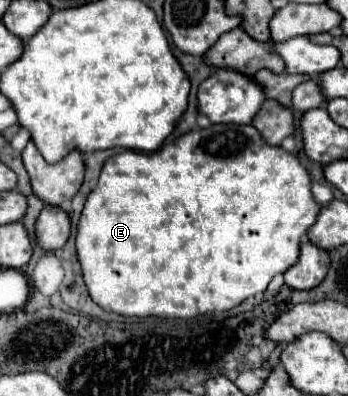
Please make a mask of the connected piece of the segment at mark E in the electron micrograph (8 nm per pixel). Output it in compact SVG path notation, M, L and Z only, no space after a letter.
M210 125L208 129L188 131L154 153L125 150L110 157L100 173L98 185L88 195L88 201L84 205L78 223L76 251L78 251L82 277L86 281L90 297L102 309L120 315L138 315L138 317L146 317L146 315L194 317L198 313L206 313L214 309L220 311L232 309L238 303L242 303L246 297L266 291L270 279L276 273L284 273L298 261L300 239L306 235L308 227L314 225L318 213L320 213L320 205L314 201L312 195L312 179L296 155L284 151L282 147L268 145L254 125Z

